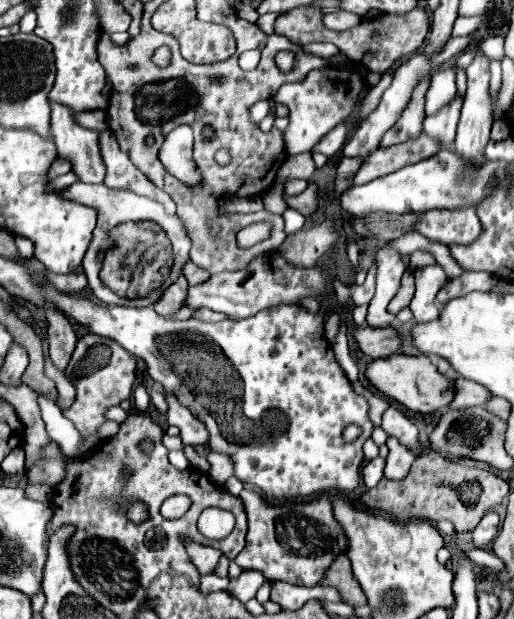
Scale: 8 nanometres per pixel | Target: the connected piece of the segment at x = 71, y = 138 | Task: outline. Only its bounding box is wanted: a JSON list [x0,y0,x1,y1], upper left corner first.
[50,102,104,184]

